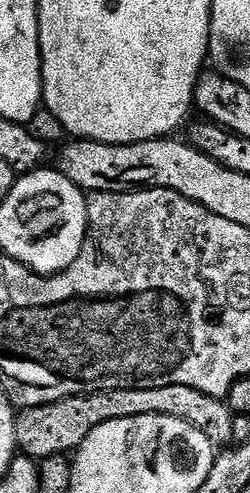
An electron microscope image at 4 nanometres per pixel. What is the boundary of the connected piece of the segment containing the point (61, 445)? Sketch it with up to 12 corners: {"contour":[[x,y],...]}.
{"contour":[[186,385],[106,389],[16,417],[29,459],[68,455],[106,421],[178,417],[233,442],[227,402]]}

